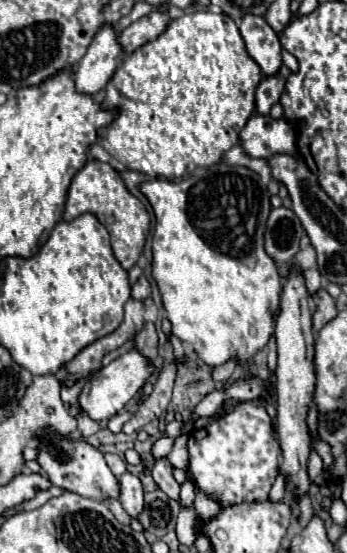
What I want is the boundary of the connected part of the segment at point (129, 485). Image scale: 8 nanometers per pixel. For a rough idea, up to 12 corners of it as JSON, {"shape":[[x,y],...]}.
{"shape":[[123,473],[121,505],[137,519],[143,511],[141,481]]}

